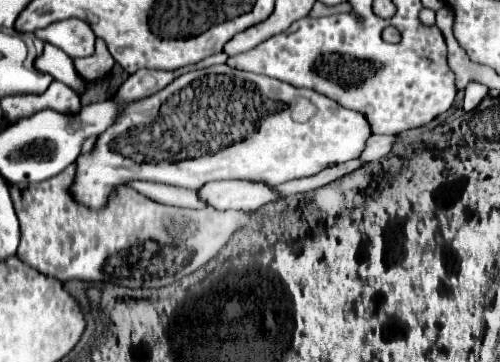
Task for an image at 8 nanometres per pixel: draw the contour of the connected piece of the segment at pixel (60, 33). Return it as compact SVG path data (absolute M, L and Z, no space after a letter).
M65 19L65 21L53 23L45 29L37 29L35 35L45 43L51 43L51 45L63 49L71 59L87 57L95 49L93 47L95 35L93 35L91 27L81 19Z

